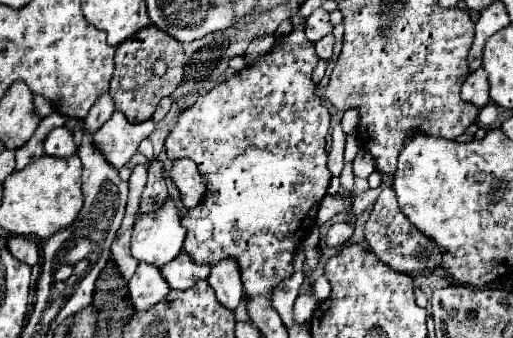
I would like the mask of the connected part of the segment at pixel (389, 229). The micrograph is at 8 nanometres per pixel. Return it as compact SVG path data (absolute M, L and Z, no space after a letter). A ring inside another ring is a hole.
M390 187L382 189L380 197L376 199L376 203L368 215L364 235L366 235L368 247L374 251L374 255L382 263L386 263L394 271L406 273L410 277L426 277L426 275L434 273L442 263L442 251L438 251L438 247L434 247L432 239L426 239L426 235L422 235L422 231L418 231L406 219L406 215L402 215L402 211L396 203L396 193Z

